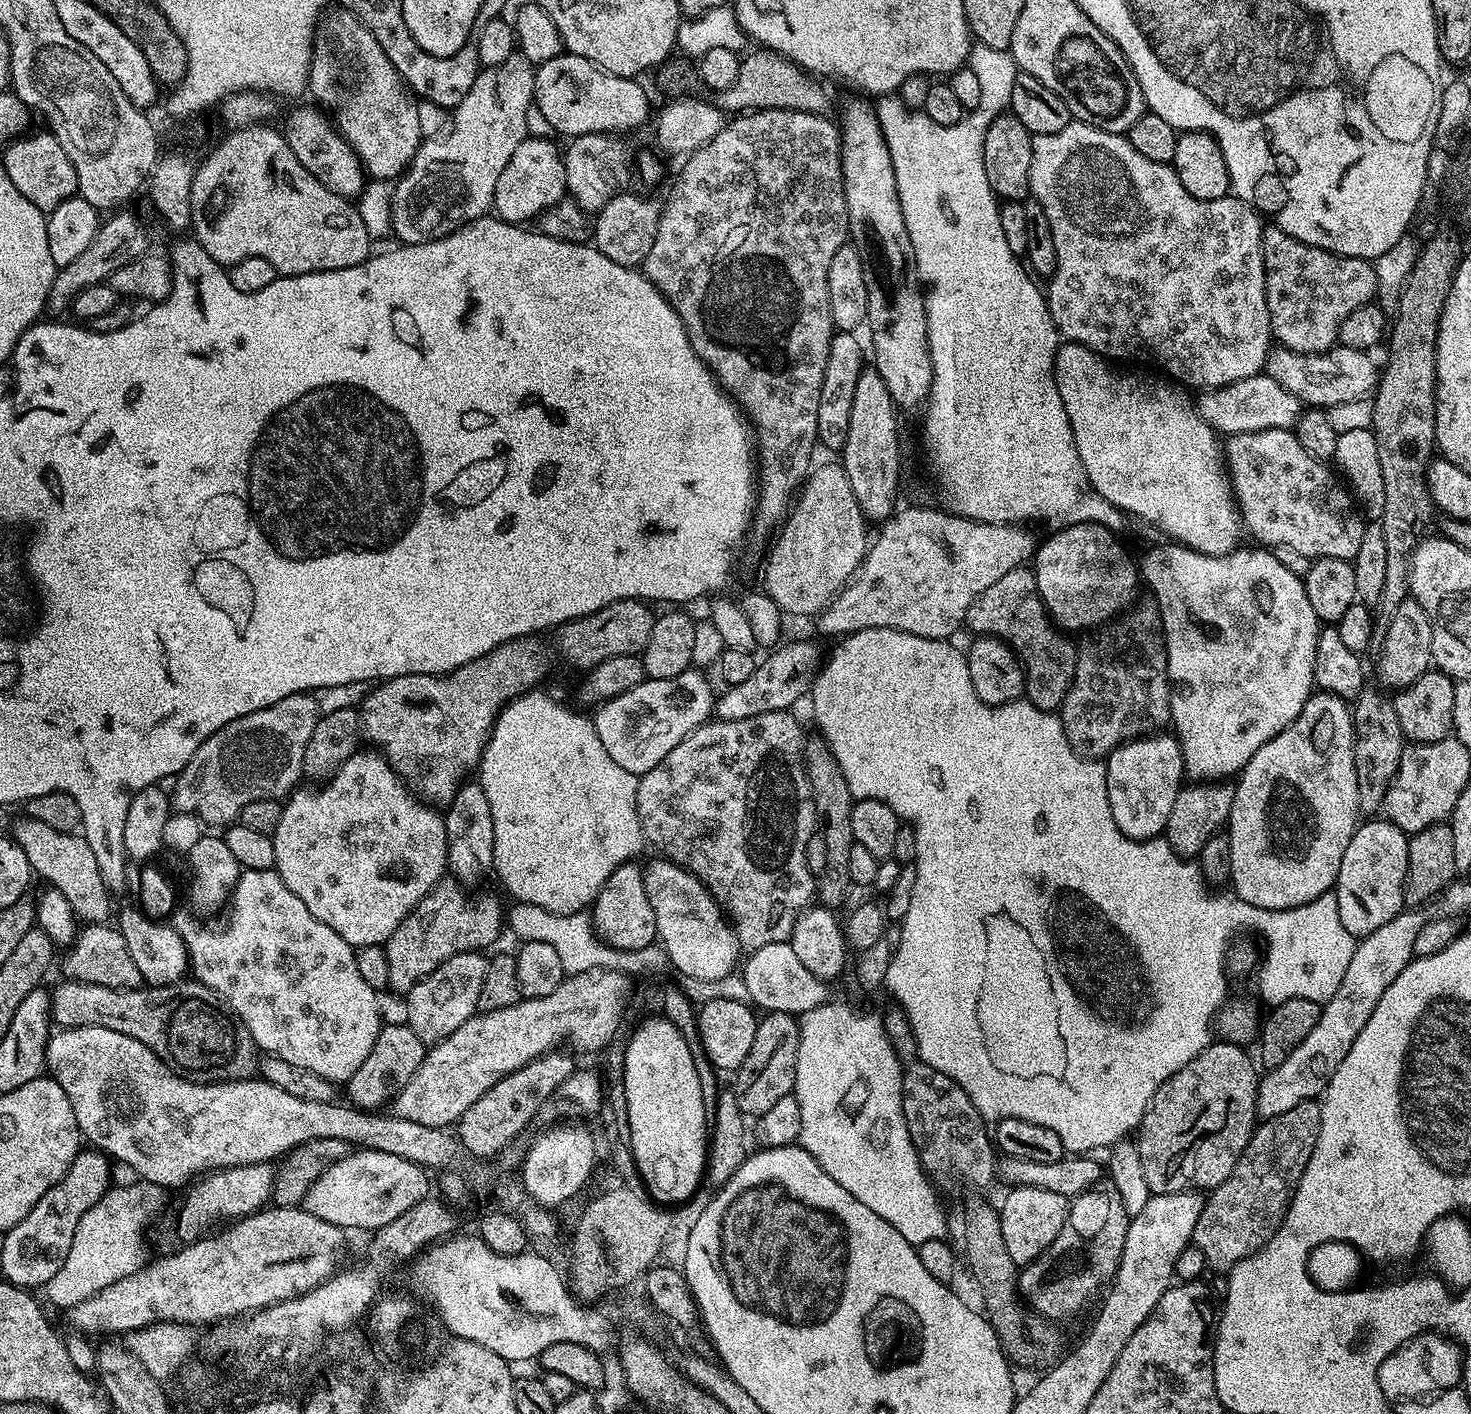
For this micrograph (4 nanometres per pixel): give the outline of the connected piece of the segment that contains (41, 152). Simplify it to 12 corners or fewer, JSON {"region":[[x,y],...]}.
{"region":[[51,131],[21,134],[2,166],[47,214],[77,195],[78,174]]}

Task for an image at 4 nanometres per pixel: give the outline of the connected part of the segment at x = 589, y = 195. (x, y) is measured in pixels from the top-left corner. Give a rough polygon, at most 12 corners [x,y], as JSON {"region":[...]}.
{"region":[[584,132],[562,152],[566,192],[599,212],[629,187],[624,140]]}

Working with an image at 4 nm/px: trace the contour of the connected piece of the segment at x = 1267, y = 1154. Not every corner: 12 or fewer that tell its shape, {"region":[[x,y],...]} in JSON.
{"region":[[1320,1104],[1257,1123],[1192,1244],[1232,1269],[1280,1229]]}

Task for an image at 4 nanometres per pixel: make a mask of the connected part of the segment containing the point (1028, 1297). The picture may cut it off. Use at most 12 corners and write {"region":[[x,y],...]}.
{"region":[[1107,1178],[1071,1201],[1058,1238],[1019,1269],[1048,1320],[1116,1275],[1129,1219]]}

